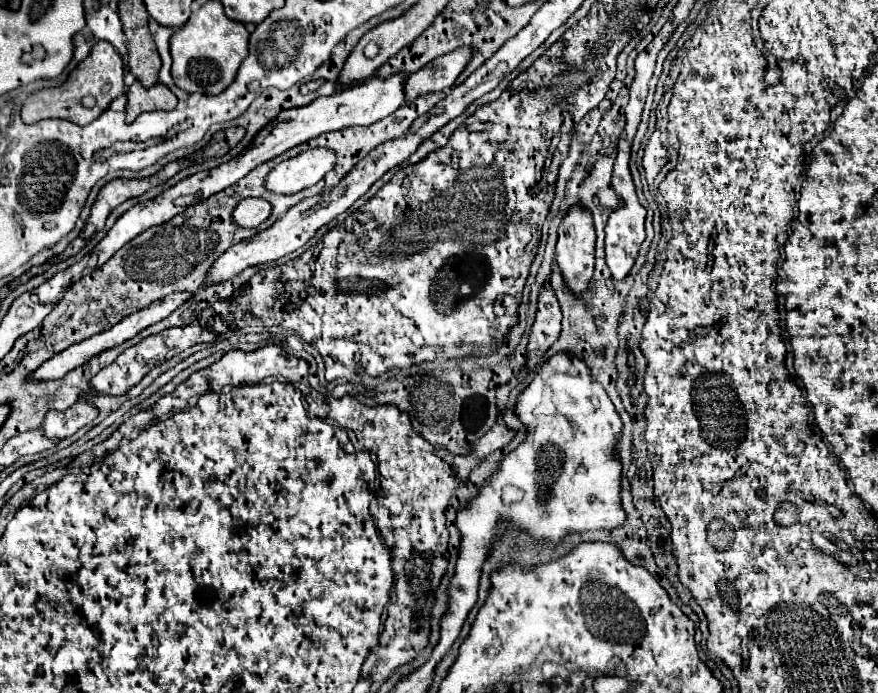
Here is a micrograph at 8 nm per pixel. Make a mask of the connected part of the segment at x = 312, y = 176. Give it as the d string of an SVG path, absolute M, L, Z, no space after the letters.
M327 147L309 149L293 159L287 159L279 163L269 175L267 175L267 187L273 193L291 195L305 187L315 185L325 177L327 171L335 167L337 159L335 153Z

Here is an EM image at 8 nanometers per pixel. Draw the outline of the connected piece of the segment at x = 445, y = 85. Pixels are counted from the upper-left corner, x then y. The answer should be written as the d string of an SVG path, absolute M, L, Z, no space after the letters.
M459 47L447 55L437 57L433 63L429 63L429 67L423 67L421 71L409 75L405 93L409 95L409 99L415 99L417 95L449 91L459 73L473 59L473 55L475 55L473 47Z

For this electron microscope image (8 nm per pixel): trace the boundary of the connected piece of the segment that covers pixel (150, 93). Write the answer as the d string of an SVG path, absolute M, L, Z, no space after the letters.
M135 81L127 91L127 123L133 123L145 111L171 111L177 105L177 97L161 83L145 89L139 81Z

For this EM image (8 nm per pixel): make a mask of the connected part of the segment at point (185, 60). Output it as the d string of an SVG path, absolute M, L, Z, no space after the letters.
M207 1L193 11L191 19L183 27L175 29L171 37L171 75L175 85L187 93L221 93L233 83L241 61L247 57L247 39L249 33L245 25L231 21L223 13L219 1Z

